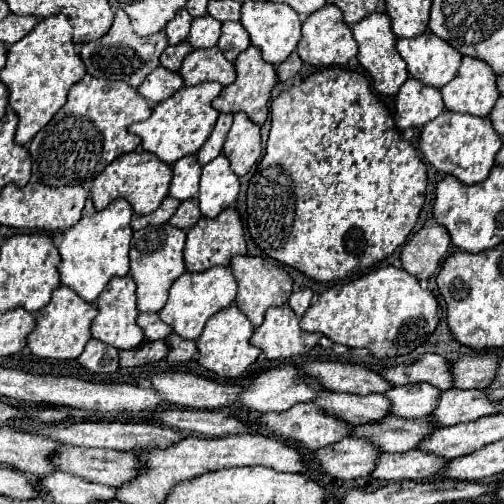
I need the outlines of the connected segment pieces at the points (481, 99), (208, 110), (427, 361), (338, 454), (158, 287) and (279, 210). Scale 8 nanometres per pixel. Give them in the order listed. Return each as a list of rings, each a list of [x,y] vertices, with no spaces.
[[[463,56],[457,76],[441,88],[447,110],[473,116],[489,116],[499,92],[495,88],[495,74],[483,60]]]
[[[201,82],[197,86],[183,86],[171,98],[159,102],[147,120],[131,124],[129,132],[141,138],[143,150],[153,152],[157,158],[161,158],[167,164],[173,164],[183,156],[197,154],[199,148],[207,142],[215,126],[215,120],[219,116],[219,112],[211,106],[211,100],[217,98],[221,90],[223,86],[219,82]]]
[[[423,354],[411,364],[387,366],[379,374],[393,386],[415,384],[415,382],[429,382],[437,386],[439,390],[447,390],[453,386],[451,372],[449,372],[449,360],[445,360],[439,354]]]
[[[345,438],[339,444],[315,450],[313,460],[325,476],[333,480],[353,480],[365,478],[375,468],[377,456],[379,450],[375,450],[367,440]]]
[[[169,222],[159,226],[147,226],[137,230],[131,240],[131,278],[137,284],[137,308],[141,312],[159,312],[167,302],[167,292],[175,278],[185,272],[183,248],[185,248],[185,232],[181,228],[171,226]]]
[[[321,68],[319,72],[311,74],[305,78],[299,86],[291,86],[289,90],[281,92],[273,102],[271,102],[271,132],[265,148],[265,156],[257,164],[249,190],[247,190],[247,228],[251,238],[257,242],[257,246],[269,256],[275,258],[287,266],[293,266],[307,274],[309,278],[317,282],[333,282],[333,280],[343,280],[347,278],[353,270],[369,268],[377,262],[381,262],[385,256],[389,256],[395,248],[403,246],[407,236],[411,234],[419,212],[425,202],[425,188],[427,188],[427,168],[423,160],[417,156],[415,148],[411,142],[403,140],[401,132],[395,128],[395,120],[387,106],[373,94],[369,80],[353,70],[345,68]]]

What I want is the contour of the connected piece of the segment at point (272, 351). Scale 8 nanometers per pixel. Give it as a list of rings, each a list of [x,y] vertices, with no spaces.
[[[283,304],[267,310],[263,324],[251,336],[251,344],[261,348],[269,360],[283,360],[309,352],[321,336],[301,330],[291,306]]]

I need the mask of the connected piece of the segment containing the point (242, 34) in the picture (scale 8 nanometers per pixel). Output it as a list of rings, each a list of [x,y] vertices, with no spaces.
[[[225,22],[221,28],[221,38],[217,42],[219,50],[225,54],[227,60],[235,60],[237,54],[241,54],[251,44],[247,30],[241,28],[239,22]]]

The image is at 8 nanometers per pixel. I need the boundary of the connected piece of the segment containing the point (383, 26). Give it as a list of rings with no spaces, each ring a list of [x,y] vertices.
[[[369,14],[365,16],[361,22],[357,22],[353,26],[353,38],[357,40],[359,44],[359,62],[361,66],[371,74],[373,78],[373,86],[379,94],[385,94],[385,96],[393,96],[395,92],[399,92],[401,84],[409,78],[409,72],[407,72],[407,66],[405,66],[405,60],[399,56],[395,44],[397,44],[397,36],[393,34],[393,28],[391,28],[391,18],[387,14]]]

